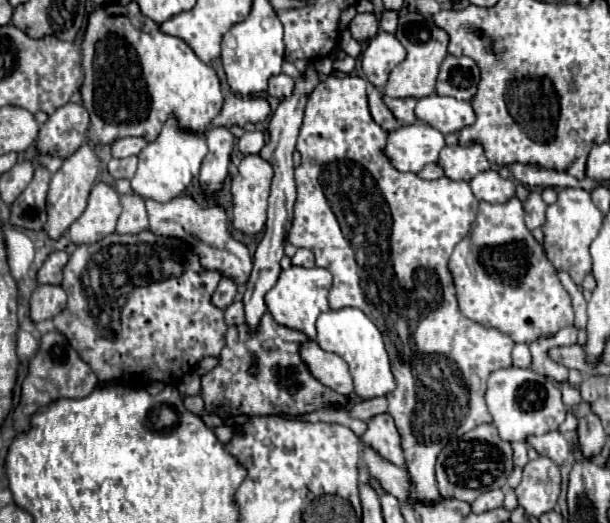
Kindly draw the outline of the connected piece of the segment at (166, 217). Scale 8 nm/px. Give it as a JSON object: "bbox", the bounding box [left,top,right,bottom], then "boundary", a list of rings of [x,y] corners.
{"bbox":[145,194,253,286],"boundary":[[[179,194],[163,204],[155,202],[155,200],[145,200],[145,208],[147,208],[147,216],[149,216],[149,230],[155,236],[177,238],[177,240],[185,242],[199,256],[203,270],[219,272],[221,276],[231,278],[237,286],[247,284],[253,262],[251,262],[247,246],[243,242],[235,240],[233,234],[229,232],[229,218],[227,218],[225,208],[221,208],[217,204],[213,204],[213,206],[199,204],[189,194]]]}

